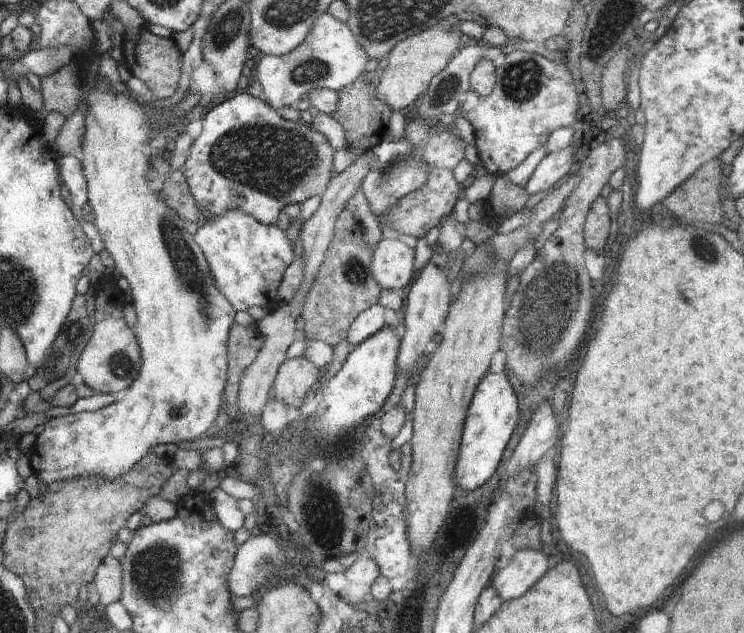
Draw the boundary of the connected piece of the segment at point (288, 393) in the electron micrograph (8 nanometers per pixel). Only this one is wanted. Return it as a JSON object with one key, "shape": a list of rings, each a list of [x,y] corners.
{"shape":[[[306,356],[286,358],[278,368],[271,398],[300,410],[319,377],[319,369]]]}

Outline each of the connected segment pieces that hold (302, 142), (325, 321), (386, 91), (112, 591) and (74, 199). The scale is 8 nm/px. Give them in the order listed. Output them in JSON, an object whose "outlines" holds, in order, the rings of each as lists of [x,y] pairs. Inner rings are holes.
{"outlines":[[[[247,92],[236,94],[236,96],[232,96],[232,98],[224,100],[224,102],[220,102],[218,106],[214,106],[214,108],[204,116],[204,119],[200,121],[200,124],[200,132],[193,139],[191,152],[188,154],[188,159],[184,162],[184,169],[182,172],[194,201],[198,206],[203,207],[206,211],[213,213],[215,216],[224,216],[228,210],[242,210],[242,212],[250,214],[252,218],[256,218],[256,220],[262,222],[262,224],[276,224],[278,216],[280,216],[285,206],[289,204],[300,205],[311,196],[322,197],[324,190],[326,190],[326,186],[328,186],[328,182],[335,174],[332,169],[334,166],[334,152],[336,152],[336,150],[330,146],[326,136],[302,121],[298,121],[295,124],[292,121],[280,118],[261,97],[254,98]]],[[[344,210],[335,223],[335,234],[332,243],[326,252],[326,258],[322,262],[322,266],[318,268],[316,280],[310,286],[310,292],[306,296],[304,308],[302,308],[302,318],[305,322],[304,332],[305,338],[313,338],[316,341],[324,342],[330,347],[336,347],[342,340],[347,338],[350,326],[356,321],[356,318],[368,308],[379,304],[382,286],[374,280],[371,270],[373,250],[363,240],[363,226],[354,220],[354,216],[350,211]]],[[[452,14],[432,28],[398,42],[386,57],[388,64],[376,88],[376,98],[388,104],[392,110],[405,112],[415,100],[424,96],[432,78],[445,70],[452,56],[464,47],[461,42],[464,36],[460,30],[462,23],[458,16]]],[[[112,555],[106,556],[98,566],[93,580],[100,604],[108,607],[120,601],[122,595],[123,571],[120,560]]],[[[66,154],[66,156],[58,158],[58,172],[61,182],[70,192],[71,199],[68,201],[68,205],[75,216],[87,203],[87,183],[79,155]]]]}

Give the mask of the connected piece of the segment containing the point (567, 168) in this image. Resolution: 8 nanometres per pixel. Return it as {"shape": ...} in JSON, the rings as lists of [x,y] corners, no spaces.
{"shape":[[[574,143],[564,150],[547,154],[536,166],[536,170],[525,185],[526,193],[538,194],[538,192],[546,192],[554,188],[566,174],[575,170],[576,158],[578,154],[574,150]]]}

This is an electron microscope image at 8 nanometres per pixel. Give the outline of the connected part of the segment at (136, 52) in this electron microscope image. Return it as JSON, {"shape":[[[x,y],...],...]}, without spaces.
{"shape":[[[146,25],[139,29],[126,29],[122,36],[123,64],[130,74],[144,82],[159,99],[174,96],[179,86],[184,49],[178,47],[171,38],[155,36]]]}

